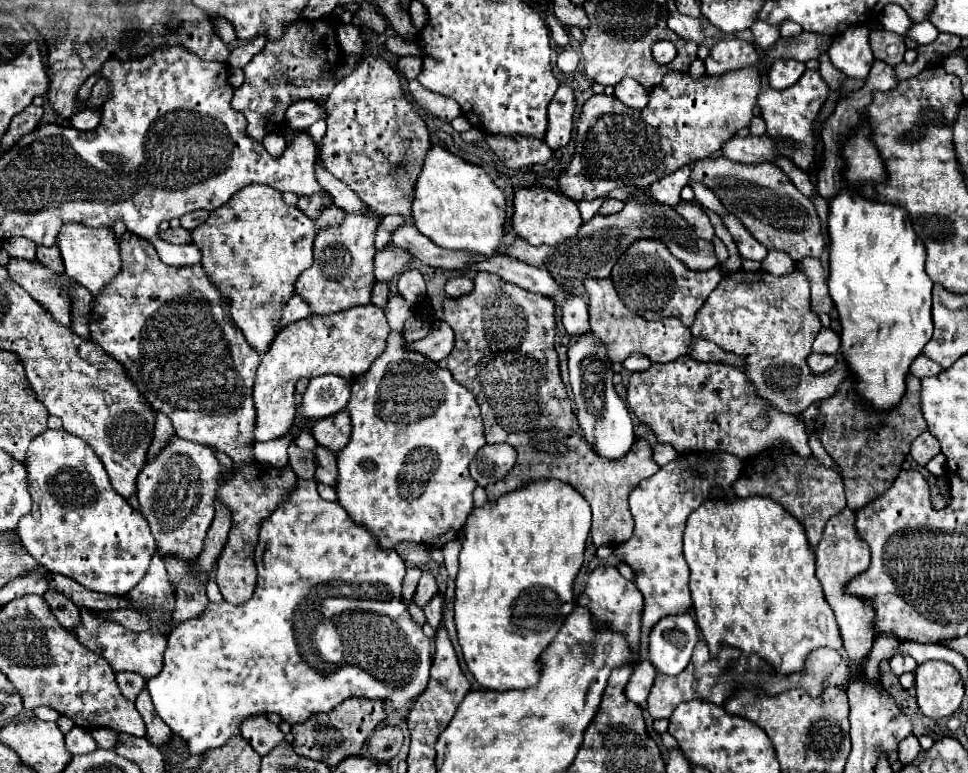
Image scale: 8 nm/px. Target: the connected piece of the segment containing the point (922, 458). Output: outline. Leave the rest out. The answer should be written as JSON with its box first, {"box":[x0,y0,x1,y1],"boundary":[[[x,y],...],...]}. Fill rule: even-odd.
{"box":[909,432,941,468],"boundary":[[[923,432],[921,436],[917,436],[917,438],[913,440],[909,454],[911,454],[911,458],[913,458],[921,468],[925,468],[927,462],[929,462],[933,456],[937,456],[939,452],[941,452],[941,448],[939,448],[937,438],[931,436],[929,432]]]}

